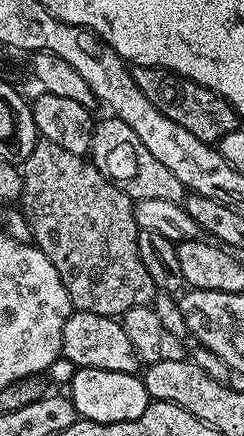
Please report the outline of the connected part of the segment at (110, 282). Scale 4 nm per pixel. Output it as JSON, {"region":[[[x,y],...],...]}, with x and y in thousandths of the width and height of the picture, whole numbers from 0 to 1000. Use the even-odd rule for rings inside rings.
{"region":[[[176,319],[152,321],[139,346],[123,346],[123,356],[90,372],[90,394],[98,417],[90,420],[90,447],[74,463],[78,477],[115,507],[115,518],[131,525],[131,553],[148,569],[180,578],[189,594],[205,594],[205,603],[221,603],[221,612],[287,677],[299,711],[488,729],[516,713],[533,713],[570,700],[623,700],[627,683],[639,681],[648,665],[631,640],[615,640],[615,622],[598,622],[598,612],[566,585],[566,539],[578,525],[561,521],[549,502],[549,463],[541,454],[525,452],[484,429],[467,429],[467,420],[451,411],[434,411],[434,401],[418,401],[418,392],[402,392],[402,383],[381,378],[357,358],[287,356],[287,346],[254,346],[254,337]]]}

